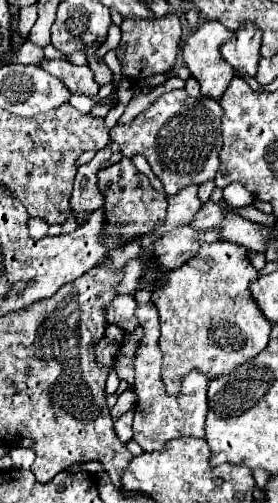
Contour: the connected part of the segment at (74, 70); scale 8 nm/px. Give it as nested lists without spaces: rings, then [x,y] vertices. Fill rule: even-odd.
[[[42,58],[38,66],[50,72],[52,76],[60,78],[72,94],[94,96],[98,92],[98,84],[94,82],[94,74],[88,66],[74,66],[66,60],[48,60],[48,58]]]

